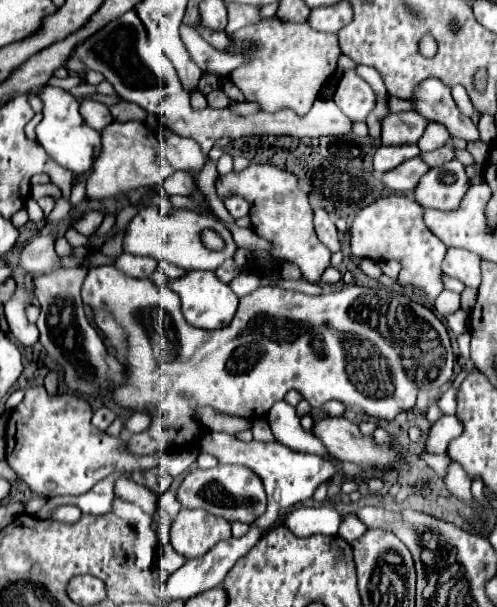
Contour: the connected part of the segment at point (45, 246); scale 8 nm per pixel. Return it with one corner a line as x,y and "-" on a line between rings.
41,234
29,240
25,248
21,250
17,270
23,270
23,274
47,274
51,268
57,266
57,254
53,248
55,236
53,234

